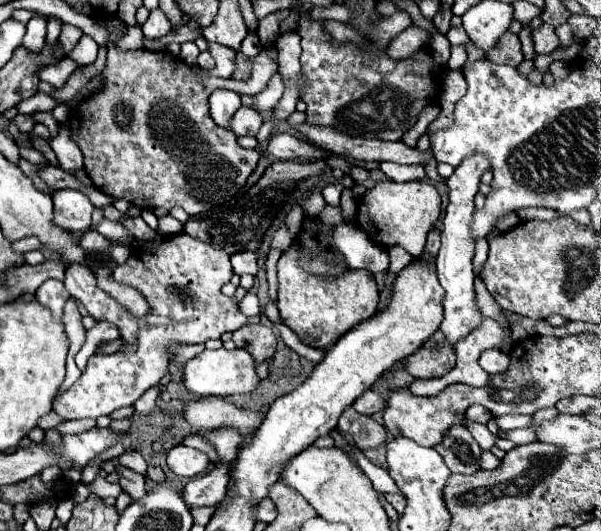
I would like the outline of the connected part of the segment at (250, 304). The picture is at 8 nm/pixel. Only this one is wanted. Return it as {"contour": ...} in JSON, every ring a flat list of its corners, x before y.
{"contour":[[247,293,247,295,239,301,237,307,239,307,239,311,241,311,243,315,247,315,247,317,255,317,255,315,261,313,259,299,257,299,257,295,253,295,253,293]]}

